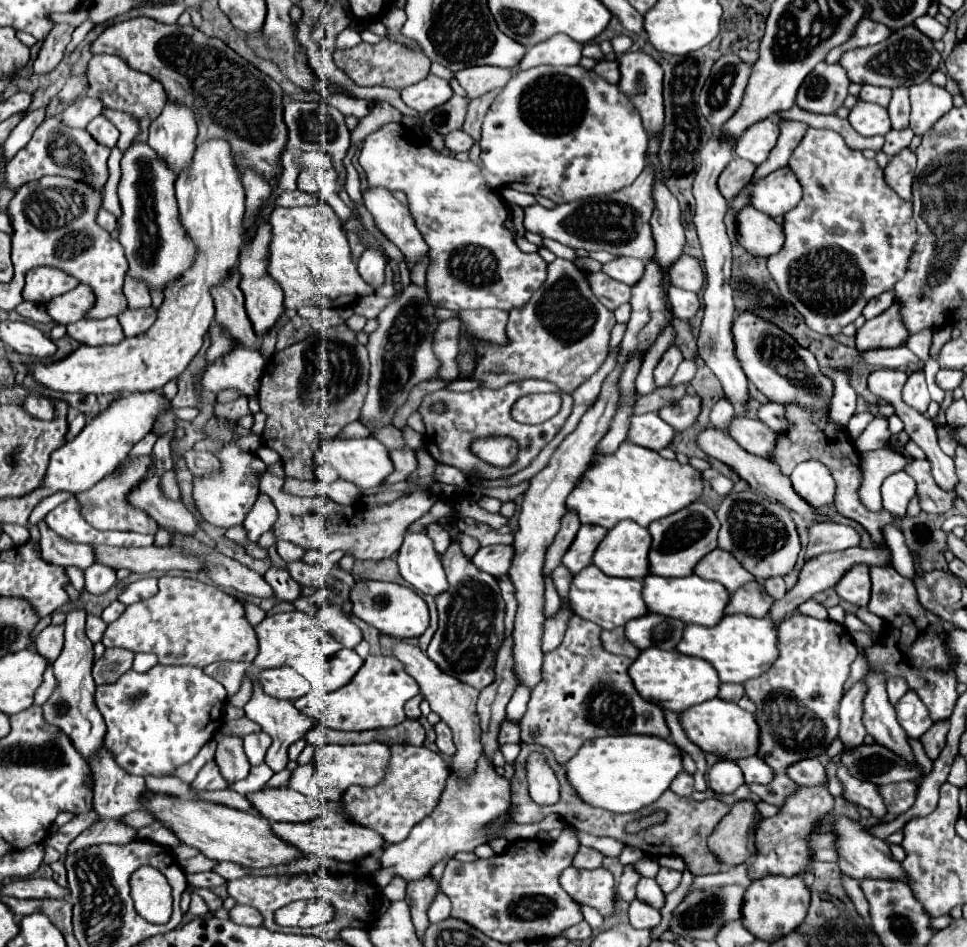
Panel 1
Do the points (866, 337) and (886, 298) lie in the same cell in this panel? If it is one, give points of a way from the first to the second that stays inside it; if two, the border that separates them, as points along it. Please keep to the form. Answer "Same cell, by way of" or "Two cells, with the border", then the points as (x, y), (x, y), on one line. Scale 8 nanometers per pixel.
Two cells, with the border (867, 320), (874, 319), (874, 317), (878, 317), (878, 315), (885, 313), (886, 309), (889, 309), (892, 306), (892, 303), (894, 302), (895, 298)

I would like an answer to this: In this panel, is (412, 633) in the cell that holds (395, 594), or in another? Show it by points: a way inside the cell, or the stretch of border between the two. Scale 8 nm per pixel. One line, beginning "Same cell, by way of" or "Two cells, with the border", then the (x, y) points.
Same cell, by way of (406, 633)

